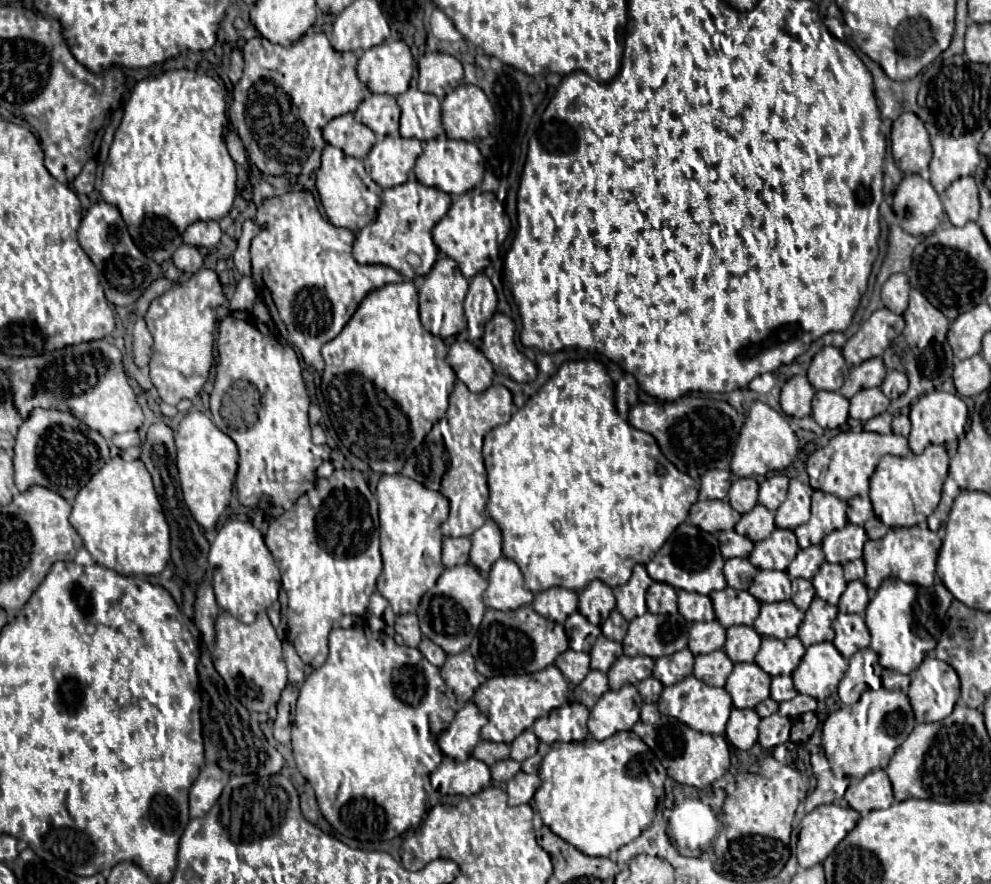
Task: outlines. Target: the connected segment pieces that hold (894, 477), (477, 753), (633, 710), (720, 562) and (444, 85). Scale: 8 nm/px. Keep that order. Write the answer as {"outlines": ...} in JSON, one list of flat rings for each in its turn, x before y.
{"outlines":[[[928,445,924,453,910,457,884,455,870,479,870,501,876,517,886,527,912,527,936,509,948,475,948,453,942,445]],[[480,741,474,749,474,757,488,763,488,765,494,765,496,761,502,761,502,759,508,759,510,757,510,745,508,743,492,743,492,741]],[[624,685,618,691,606,691,590,713,590,735,602,741,618,731,628,731,640,719,642,705,644,703,634,685]],[[682,523,674,531,674,535,666,541,666,545,646,565,648,575,654,581,662,581,662,583,668,583,676,589,694,591,694,593,700,593,700,595,710,595,712,591,726,587,722,567,724,567,724,559,720,555,716,537,712,533,700,531,698,527,694,527,690,523]],[[424,53,418,59,418,89,444,99,464,77,462,63,446,53]]]}

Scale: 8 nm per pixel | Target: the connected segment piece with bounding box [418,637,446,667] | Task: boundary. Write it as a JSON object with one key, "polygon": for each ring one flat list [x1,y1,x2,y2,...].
{"polygon":[[424,637,424,639,420,641,418,649,420,649,420,653,422,653,432,665,436,665,436,667,442,667,442,665,444,665,446,653,444,653,436,643,432,643,430,639]]}

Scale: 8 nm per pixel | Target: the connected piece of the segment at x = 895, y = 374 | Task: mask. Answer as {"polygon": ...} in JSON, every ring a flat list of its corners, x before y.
{"polygon":[[888,371,884,383,882,383,882,391,886,395,890,395,890,399,896,399,900,395,904,395,908,391,908,377,900,371]]}

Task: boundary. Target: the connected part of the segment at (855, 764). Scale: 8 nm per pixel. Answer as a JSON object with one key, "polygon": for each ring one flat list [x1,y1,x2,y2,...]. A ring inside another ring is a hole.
{"polygon":[[868,689,858,703,846,705,828,715,822,724,822,747,836,777,848,775,862,779,868,771,886,769,896,747,914,729,914,713,908,697,902,691]]}

